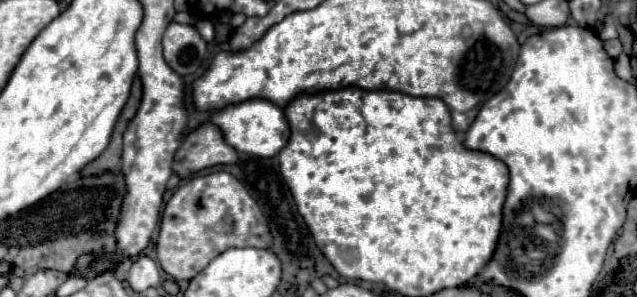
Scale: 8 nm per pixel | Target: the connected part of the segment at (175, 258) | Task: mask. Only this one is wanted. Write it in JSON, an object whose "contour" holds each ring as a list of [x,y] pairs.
{"contour":[[[215,171],[185,181],[167,201],[155,251],[167,275],[175,281],[189,281],[231,247],[269,249],[271,245],[269,223],[245,185],[227,171]]]}

